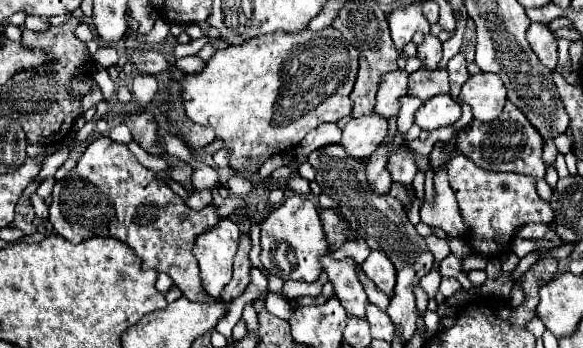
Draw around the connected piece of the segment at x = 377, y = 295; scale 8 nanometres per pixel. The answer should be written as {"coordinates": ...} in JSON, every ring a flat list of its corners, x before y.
{"coordinates":[[357,265,357,273,359,273,359,279,361,279,363,287,365,287,365,293,367,293,369,301,375,303,375,305,379,305,379,309,387,309,387,305,389,305,389,297,387,297,383,291,375,289,375,283,371,283,371,281,363,275,363,271,359,269,359,265]]}

